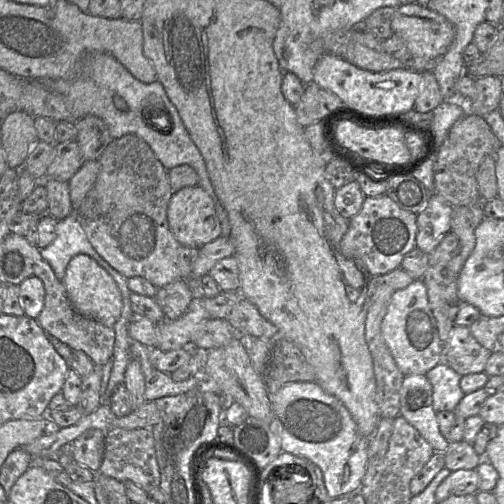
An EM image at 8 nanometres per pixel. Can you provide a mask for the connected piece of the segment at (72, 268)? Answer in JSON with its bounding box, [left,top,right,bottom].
[63,254,122,327]

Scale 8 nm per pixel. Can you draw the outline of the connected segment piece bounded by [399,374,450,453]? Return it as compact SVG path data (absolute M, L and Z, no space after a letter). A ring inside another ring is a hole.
M406 375L400 390L400 414L431 445L434 452L444 453L449 441L441 434L437 413L433 409L432 385L426 375Z

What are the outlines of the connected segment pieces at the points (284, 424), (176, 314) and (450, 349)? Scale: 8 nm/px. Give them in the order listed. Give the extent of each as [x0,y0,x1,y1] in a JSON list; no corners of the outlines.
[[270,381,369,499],[154,279,192,320],[444,325,492,373]]

